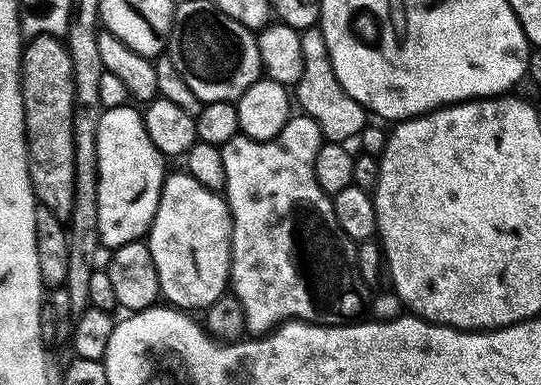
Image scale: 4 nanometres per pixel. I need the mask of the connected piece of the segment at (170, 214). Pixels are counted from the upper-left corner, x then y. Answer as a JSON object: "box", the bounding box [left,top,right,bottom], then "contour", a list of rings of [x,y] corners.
{"box":[147,173,233,312],"contour":[[[166,173],[159,196],[159,208],[155,212],[155,220],[149,229],[147,241],[151,248],[151,260],[155,260],[155,272],[159,276],[161,298],[168,305],[186,312],[201,312],[205,307],[215,304],[215,300],[219,300],[221,294],[226,293],[230,285],[232,239],[233,221],[229,204],[224,197],[216,190],[203,188],[199,180],[187,173]]]}

